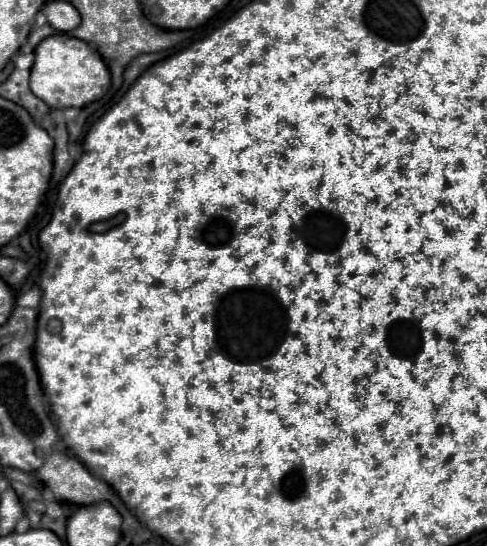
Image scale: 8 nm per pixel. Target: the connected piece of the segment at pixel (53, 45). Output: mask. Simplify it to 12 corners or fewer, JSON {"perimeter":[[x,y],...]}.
{"perimeter":[[53,34],[29,85],[53,108],[105,96],[109,70],[87,42]]}

